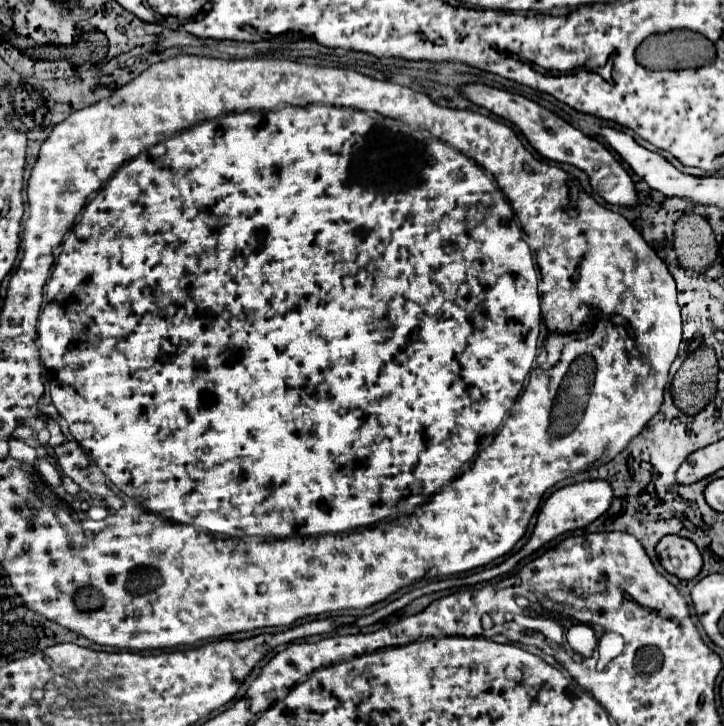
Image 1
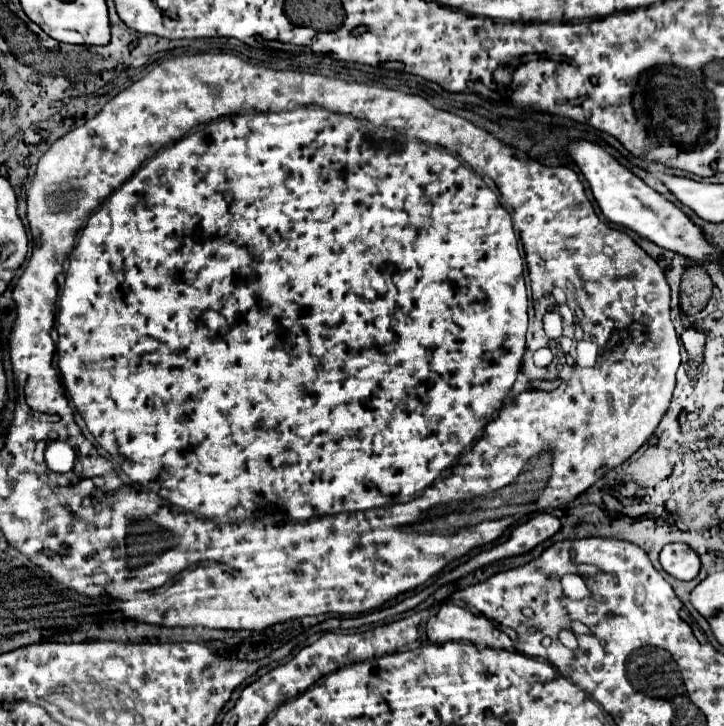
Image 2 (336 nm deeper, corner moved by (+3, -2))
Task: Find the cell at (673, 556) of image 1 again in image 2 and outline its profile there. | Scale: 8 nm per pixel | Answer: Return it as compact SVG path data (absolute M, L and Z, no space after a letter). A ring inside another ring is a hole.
M666 544L660 552L662 568L678 580L694 580L700 572L700 558L688 544Z

